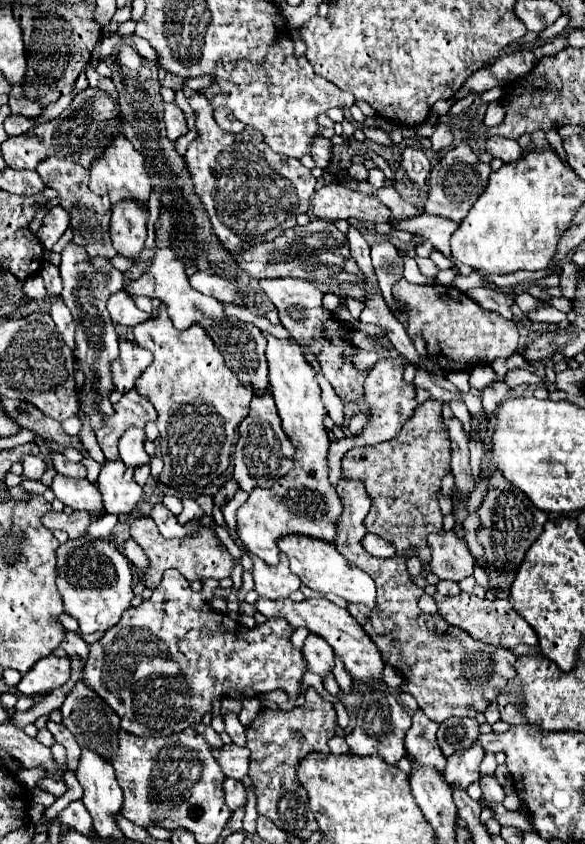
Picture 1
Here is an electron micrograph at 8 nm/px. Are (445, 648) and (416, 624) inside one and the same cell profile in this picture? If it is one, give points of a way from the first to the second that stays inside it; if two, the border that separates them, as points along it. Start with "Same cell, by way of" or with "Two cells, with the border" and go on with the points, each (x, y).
Same cell, by way of (429, 643)

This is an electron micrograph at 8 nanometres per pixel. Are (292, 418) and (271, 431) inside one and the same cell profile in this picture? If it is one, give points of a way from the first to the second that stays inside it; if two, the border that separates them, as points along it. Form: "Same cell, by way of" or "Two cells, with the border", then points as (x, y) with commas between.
Two cells, with the border (295, 449), (293, 442), (290, 442), (289, 437), (286, 436), (285, 430), (282, 428), (282, 421), (273, 398)

